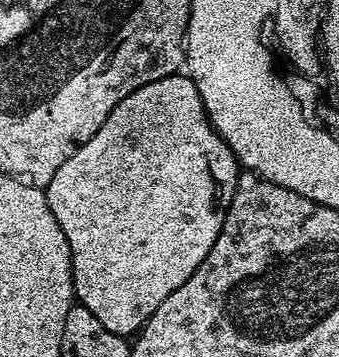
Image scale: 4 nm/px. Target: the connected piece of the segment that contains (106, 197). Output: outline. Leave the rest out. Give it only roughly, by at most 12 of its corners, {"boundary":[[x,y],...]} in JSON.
{"boundary":[[191,76],[53,173],[78,306],[134,336],[209,257],[241,168]]}

